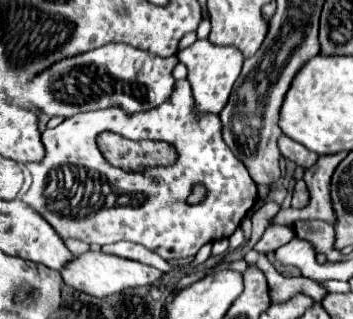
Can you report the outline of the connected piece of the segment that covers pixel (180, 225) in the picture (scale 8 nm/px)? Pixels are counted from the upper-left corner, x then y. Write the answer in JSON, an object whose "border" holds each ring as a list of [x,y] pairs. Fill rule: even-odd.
{"border":[[[178,80],[170,100],[166,100],[158,108],[150,108],[150,112],[134,112],[134,116],[130,116],[122,112],[122,108],[108,108],[66,118],[58,128],[48,128],[42,132],[42,144],[46,148],[44,160],[26,164],[32,174],[32,186],[22,200],[30,208],[34,208],[48,224],[52,224],[52,228],[64,240],[78,238],[86,244],[100,246],[130,240],[146,246],[164,260],[188,258],[194,256],[206,242],[228,238],[258,198],[258,188],[254,180],[250,180],[246,166],[234,156],[234,152],[230,152],[230,148],[226,148],[226,142],[222,140],[222,122],[216,116],[194,116],[194,96],[190,92],[188,80]],[[105,131],[118,132],[124,138],[132,140],[166,140],[172,142],[182,154],[196,152],[196,176],[182,176],[182,172],[174,172],[174,166],[148,168],[146,172],[124,172],[120,168],[114,168],[104,160],[96,142],[98,134]],[[196,182],[202,182],[208,188],[208,196],[202,204],[190,206],[186,202],[186,196]]]}

